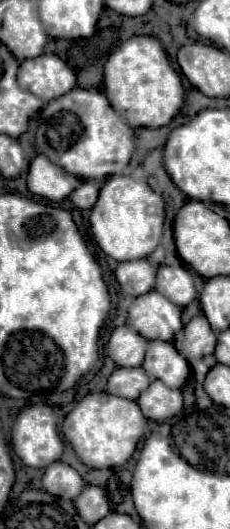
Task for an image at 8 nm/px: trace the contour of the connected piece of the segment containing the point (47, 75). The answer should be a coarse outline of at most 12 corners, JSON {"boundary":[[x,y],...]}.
{"boundary":[[58,55],[20,63],[18,85],[50,101],[74,89]]}

